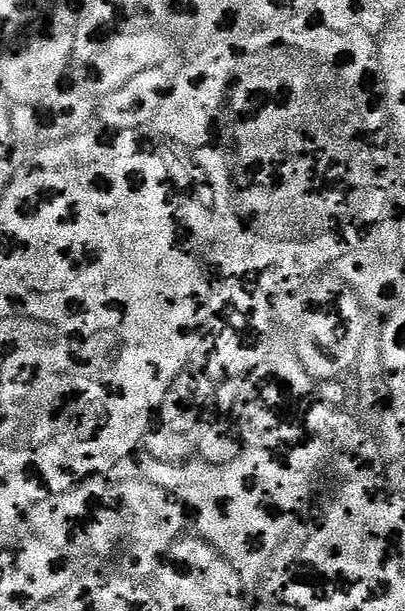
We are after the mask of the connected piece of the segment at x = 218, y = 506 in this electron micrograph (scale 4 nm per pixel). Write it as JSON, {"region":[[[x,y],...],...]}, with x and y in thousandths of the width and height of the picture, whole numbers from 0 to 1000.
{"region":[[[773,717],[751,720],[709,732],[694,743],[662,733],[607,733],[593,750],[563,756],[563,763],[523,763],[486,750],[457,759],[427,759],[358,743],[296,750],[277,769],[249,779],[222,779],[200,792],[109,815],[109,822],[89,822],[89,828],[64,836],[59,858],[84,869],[77,872],[91,882],[119,887],[119,894],[163,900],[173,890],[173,858],[210,853],[269,794],[319,786],[375,789],[375,795],[415,802],[415,809],[459,827],[477,863],[479,858],[489,863],[481,864],[486,876],[511,884],[558,915],[563,926],[593,939],[600,957],[635,957],[667,926],[681,894],[731,858],[726,843],[773,809],[785,777],[805,759],[805,728]]]}

